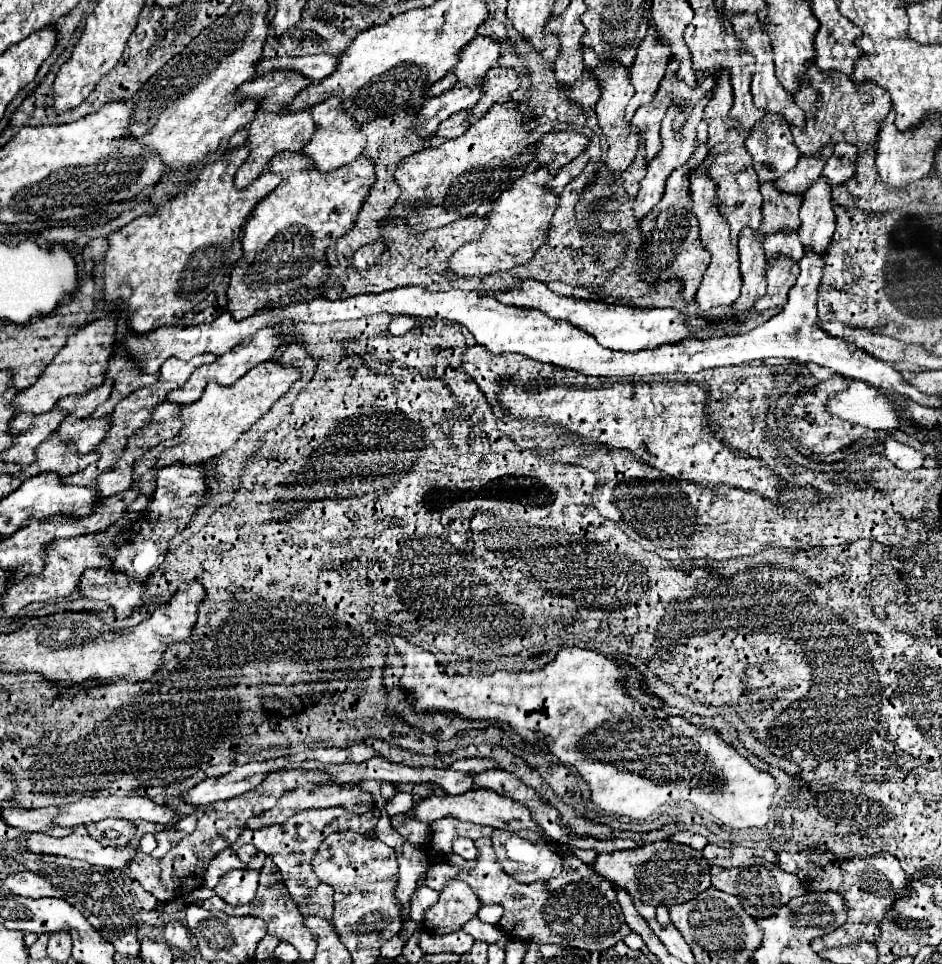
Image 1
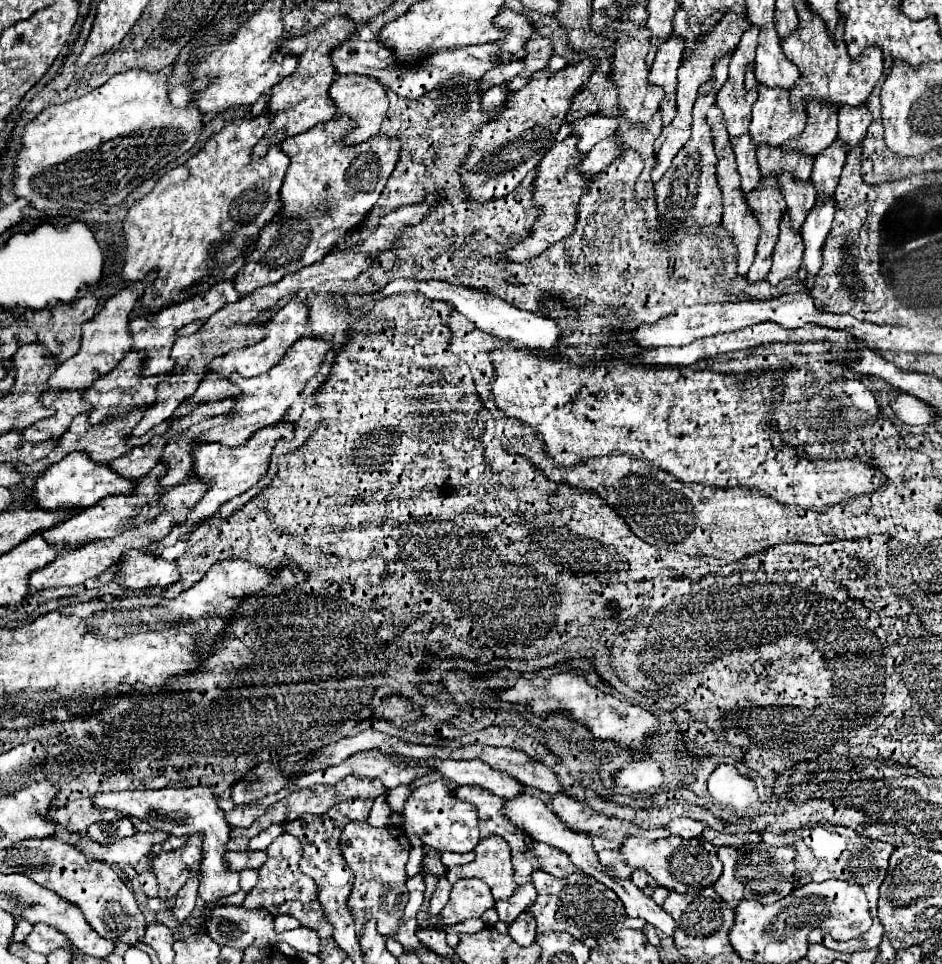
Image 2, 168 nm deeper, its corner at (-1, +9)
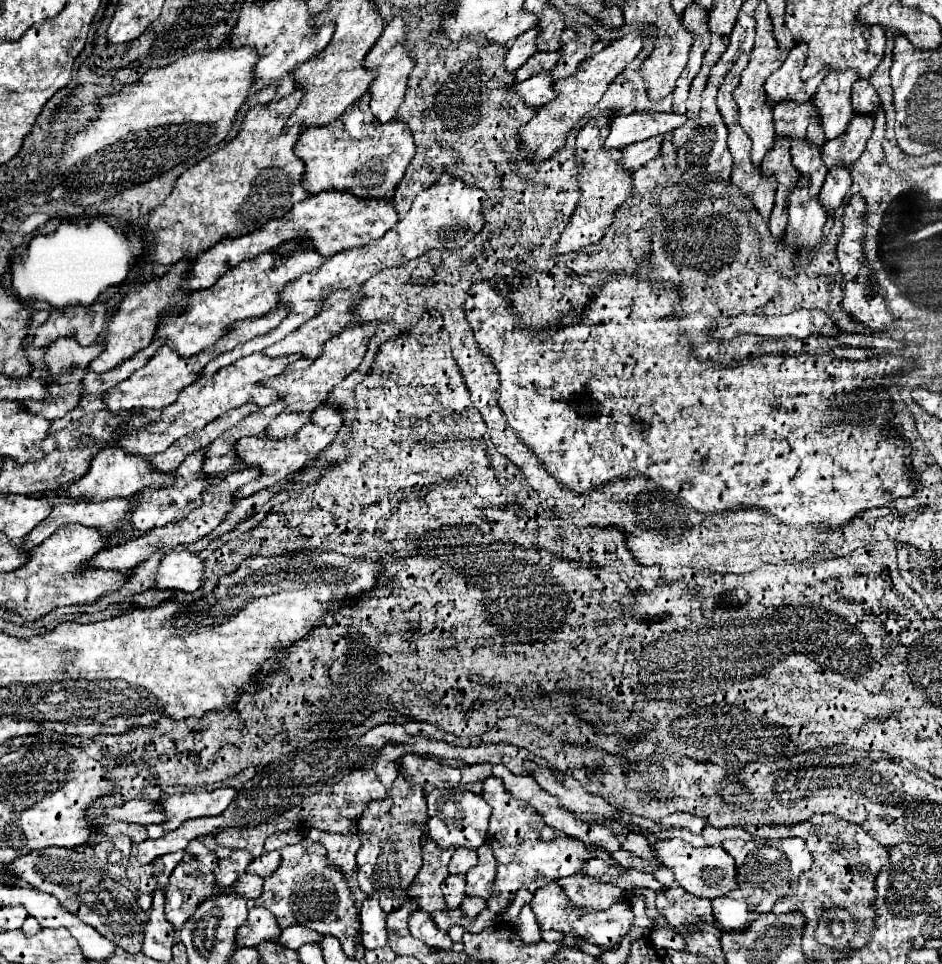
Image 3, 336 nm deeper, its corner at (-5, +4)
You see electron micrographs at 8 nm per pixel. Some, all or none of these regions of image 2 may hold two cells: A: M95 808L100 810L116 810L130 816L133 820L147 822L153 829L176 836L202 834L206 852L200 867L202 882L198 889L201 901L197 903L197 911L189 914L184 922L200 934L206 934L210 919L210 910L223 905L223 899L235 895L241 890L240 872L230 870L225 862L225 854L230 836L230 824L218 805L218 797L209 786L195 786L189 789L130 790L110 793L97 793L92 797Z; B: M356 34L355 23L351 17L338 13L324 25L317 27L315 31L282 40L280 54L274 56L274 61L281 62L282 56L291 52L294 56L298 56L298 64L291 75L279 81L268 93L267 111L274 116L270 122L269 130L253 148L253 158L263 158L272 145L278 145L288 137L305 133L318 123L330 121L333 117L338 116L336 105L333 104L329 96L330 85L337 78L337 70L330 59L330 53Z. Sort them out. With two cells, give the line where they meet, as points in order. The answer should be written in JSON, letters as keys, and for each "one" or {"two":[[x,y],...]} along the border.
{"A":"one","B":"one"}

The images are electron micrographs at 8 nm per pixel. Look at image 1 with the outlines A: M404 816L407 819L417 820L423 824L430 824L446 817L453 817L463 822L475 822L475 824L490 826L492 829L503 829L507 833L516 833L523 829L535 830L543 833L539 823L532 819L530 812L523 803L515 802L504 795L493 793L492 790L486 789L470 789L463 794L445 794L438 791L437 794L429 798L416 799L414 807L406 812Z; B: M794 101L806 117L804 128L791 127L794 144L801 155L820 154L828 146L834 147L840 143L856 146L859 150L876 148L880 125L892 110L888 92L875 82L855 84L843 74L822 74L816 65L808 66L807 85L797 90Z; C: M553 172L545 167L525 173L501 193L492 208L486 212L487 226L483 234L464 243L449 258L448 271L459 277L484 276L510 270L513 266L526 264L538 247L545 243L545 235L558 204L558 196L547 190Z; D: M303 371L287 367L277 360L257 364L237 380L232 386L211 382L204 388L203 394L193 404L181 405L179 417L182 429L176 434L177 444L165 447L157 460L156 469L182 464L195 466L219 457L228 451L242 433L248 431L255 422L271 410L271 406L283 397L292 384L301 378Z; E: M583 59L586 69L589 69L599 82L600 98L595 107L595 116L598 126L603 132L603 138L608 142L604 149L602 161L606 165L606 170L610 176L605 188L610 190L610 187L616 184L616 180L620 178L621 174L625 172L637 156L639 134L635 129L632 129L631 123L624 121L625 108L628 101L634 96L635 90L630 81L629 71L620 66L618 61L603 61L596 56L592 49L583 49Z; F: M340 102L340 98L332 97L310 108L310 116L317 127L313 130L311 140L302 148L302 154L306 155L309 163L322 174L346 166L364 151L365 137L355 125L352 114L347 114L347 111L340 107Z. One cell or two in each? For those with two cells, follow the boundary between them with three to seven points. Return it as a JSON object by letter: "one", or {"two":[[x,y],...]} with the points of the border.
{"A":"one","B":"one","C":"one","D":"one","E":"one","F":"one"}

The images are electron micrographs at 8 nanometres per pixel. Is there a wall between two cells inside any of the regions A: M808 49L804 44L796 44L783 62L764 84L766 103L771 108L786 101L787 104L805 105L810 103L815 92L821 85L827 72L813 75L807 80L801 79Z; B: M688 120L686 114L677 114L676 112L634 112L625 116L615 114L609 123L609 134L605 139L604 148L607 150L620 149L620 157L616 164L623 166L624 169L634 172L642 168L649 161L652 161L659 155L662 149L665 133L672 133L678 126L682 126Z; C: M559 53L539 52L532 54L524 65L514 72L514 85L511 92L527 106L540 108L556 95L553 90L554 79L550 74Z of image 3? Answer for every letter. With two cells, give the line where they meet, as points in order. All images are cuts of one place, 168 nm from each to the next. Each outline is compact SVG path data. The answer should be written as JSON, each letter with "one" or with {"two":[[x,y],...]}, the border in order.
{"A":"one","B":{"two":[[661,135],[654,135],[634,141],[619,148]]},"C":{"two":[[549,71],[535,73],[525,79],[514,82]]}}

